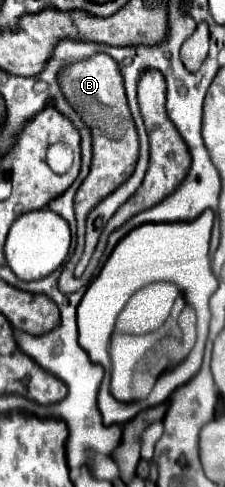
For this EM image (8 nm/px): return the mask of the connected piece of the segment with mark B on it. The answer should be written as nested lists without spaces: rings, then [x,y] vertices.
[[[95,53],[95,57],[87,59],[87,61],[77,61],[75,65],[67,65],[67,69],[63,69],[63,73],[59,73],[59,87],[63,89],[63,95],[67,97],[69,105],[83,117],[85,125],[91,129],[91,137],[93,137],[93,159],[91,159],[91,171],[87,175],[87,179],[81,183],[81,187],[77,189],[75,195],[75,215],[77,215],[77,237],[81,241],[81,237],[85,235],[85,219],[89,215],[89,211],[103,199],[107,197],[111,191],[115,191],[121,183],[127,181],[127,177],[133,173],[137,157],[139,157],[139,139],[137,139],[137,131],[133,125],[133,119],[127,111],[127,99],[125,99],[125,89],[123,89],[123,79],[119,73],[117,63],[105,55],[105,53]]]

